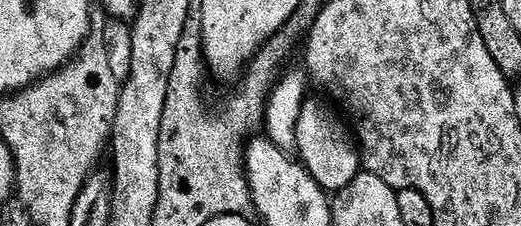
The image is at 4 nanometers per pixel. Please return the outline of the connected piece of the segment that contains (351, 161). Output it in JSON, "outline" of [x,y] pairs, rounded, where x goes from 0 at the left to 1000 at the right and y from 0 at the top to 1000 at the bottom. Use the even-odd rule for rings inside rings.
{"outline":[[[583,442],[582,487],[566,566],[566,659],[572,708],[589,770],[630,858],[670,827],[693,757],[693,677],[683,628],[666,593],[658,535],[628,465],[612,447]],[[676,624],[676,628],[674,628]]]}

